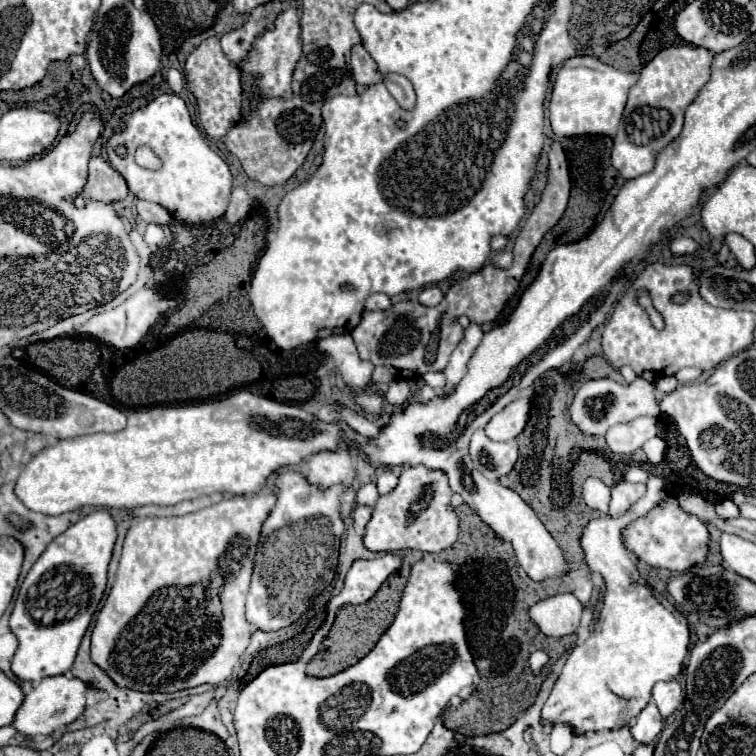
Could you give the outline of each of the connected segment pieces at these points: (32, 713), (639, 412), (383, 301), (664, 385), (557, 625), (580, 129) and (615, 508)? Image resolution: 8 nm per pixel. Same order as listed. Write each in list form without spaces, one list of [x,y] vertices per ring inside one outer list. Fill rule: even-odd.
[[[68,676],[44,678],[24,696],[24,702],[12,720],[12,726],[24,738],[34,738],[40,734],[48,736],[50,732],[58,730],[60,726],[68,726],[86,708],[86,688],[90,688],[90,686],[78,678],[68,678]]]
[[[602,378],[602,380],[580,380],[576,386],[576,396],[570,406],[572,422],[586,434],[604,436],[610,426],[620,422],[630,422],[638,416],[658,416],[658,400],[654,394],[654,384],[646,382],[644,378],[636,378],[632,384],[618,384],[614,380]]]
[[[372,294],[366,300],[366,310],[388,310],[392,306],[392,300],[386,294]]]
[[[674,376],[658,378],[658,380],[656,380],[656,388],[658,388],[660,392],[664,392],[664,394],[670,394],[672,390],[676,390],[676,388],[678,388],[678,380],[676,380]]]
[[[558,594],[542,602],[536,602],[528,610],[528,616],[538,624],[542,634],[562,638],[576,632],[582,610],[584,606],[574,594]]]
[[[574,56],[558,70],[552,98],[548,106],[548,118],[552,132],[560,138],[582,134],[614,136],[626,106],[628,90],[638,82],[638,74],[620,72],[594,56]]]
[[[618,482],[616,486],[612,486],[612,500],[610,500],[610,516],[622,516],[624,512],[630,510],[630,506],[634,502],[638,502],[646,492],[644,484],[632,484],[632,482]]]

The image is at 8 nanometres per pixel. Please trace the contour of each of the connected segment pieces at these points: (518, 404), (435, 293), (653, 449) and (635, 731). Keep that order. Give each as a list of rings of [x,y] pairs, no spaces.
[[[524,396],[508,404],[504,410],[494,414],[490,424],[484,428],[486,436],[496,440],[496,442],[508,442],[514,440],[526,426],[528,420],[528,410],[530,410],[530,400],[532,396]]]
[[[438,286],[422,288],[422,290],[420,290],[420,296],[418,296],[418,300],[420,300],[424,306],[436,306],[442,298],[444,298],[444,294],[440,292]]]
[[[652,438],[650,442],[644,444],[644,452],[648,456],[648,462],[652,464],[658,464],[664,458],[664,450],[666,450],[666,444],[660,438]]]
[[[650,702],[636,718],[636,724],[632,724],[630,728],[632,736],[636,742],[640,744],[650,744],[658,738],[658,734],[662,732],[662,716],[656,708],[654,702]]]

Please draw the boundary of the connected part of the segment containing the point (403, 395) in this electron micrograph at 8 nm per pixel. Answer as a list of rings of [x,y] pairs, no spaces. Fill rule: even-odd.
[[[392,380],[386,390],[386,400],[392,406],[402,406],[410,398],[410,388],[404,380]]]

